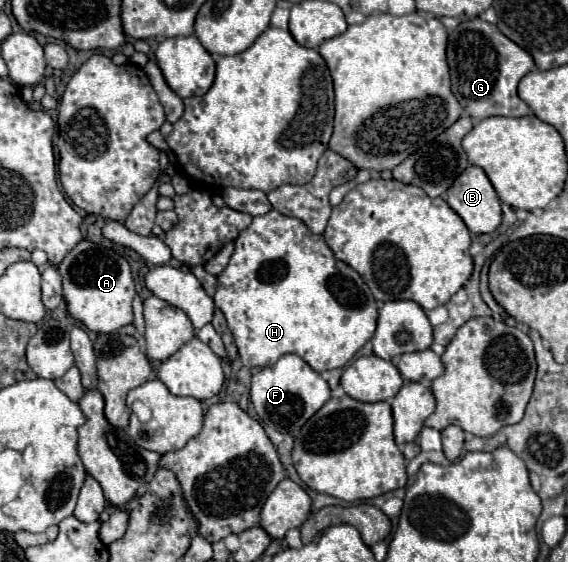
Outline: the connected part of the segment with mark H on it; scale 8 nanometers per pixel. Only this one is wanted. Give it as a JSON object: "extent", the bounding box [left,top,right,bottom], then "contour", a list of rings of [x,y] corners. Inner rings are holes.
{"extent":[215,211,377,373],"contour":[[[269,211],[267,215],[261,215],[261,217],[253,217],[253,223],[241,231],[241,235],[235,239],[235,251],[231,255],[231,261],[229,265],[225,267],[223,273],[219,273],[217,277],[217,293],[215,293],[215,305],[225,313],[225,319],[227,319],[227,325],[233,333],[233,339],[235,339],[235,345],[239,349],[239,357],[241,357],[241,363],[245,367],[265,367],[265,365],[273,365],[281,355],[285,353],[295,353],[299,355],[301,359],[305,359],[317,373],[321,371],[327,371],[327,369],[339,369],[343,365],[347,365],[353,355],[373,337],[375,333],[375,325],[377,325],[377,301],[373,299],[367,283],[361,279],[361,275],[357,271],[353,271],[347,263],[341,263],[335,259],[333,251],[329,249],[329,245],[325,243],[325,239],[321,235],[315,235],[311,233],[305,223],[301,223],[301,219],[297,217],[287,217],[287,215],[281,215],[277,211]]]}

